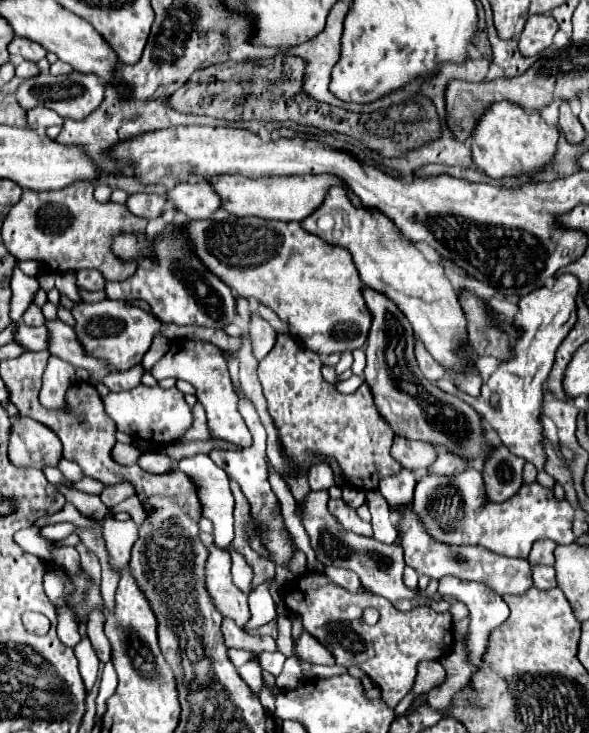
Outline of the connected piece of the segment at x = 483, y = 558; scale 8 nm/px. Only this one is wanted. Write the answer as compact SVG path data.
M406 507L398 517L398 527L402 529L402 547L404 547L404 561L418 573L428 575L430 579L440 579L442 575L456 575L466 581L478 581L488 585L498 595L522 595L532 587L532 571L526 559L512 559L496 555L484 547L450 547L436 543L428 533L422 529L420 519L416 513Z

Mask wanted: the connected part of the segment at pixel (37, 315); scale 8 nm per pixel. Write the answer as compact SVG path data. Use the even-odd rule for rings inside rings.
M34 303L26 309L26 313L24 313L22 321L24 321L28 327L38 327L38 325L44 325L44 323L46 323L46 319L44 319L44 315L42 315L40 307L36 307Z

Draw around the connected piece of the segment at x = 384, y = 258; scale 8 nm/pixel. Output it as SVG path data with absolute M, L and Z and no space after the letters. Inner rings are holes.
M334 187L326 201L310 217L302 221L304 229L328 245L342 245L350 251L360 279L372 289L390 297L414 327L414 333L426 345L428 353L444 369L460 369L462 359L454 355L458 345L468 345L466 319L458 303L458 295L444 275L442 265L426 261L426 257L396 229L396 225L378 209L358 209L346 197L346 191Z

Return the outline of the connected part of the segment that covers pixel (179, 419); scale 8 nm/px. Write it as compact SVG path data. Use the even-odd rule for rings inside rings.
M138 385L130 391L109 393L102 399L105 412L116 423L118 431L142 439L152 447L164 447L176 439L180 439L192 427L192 409L188 407L184 393L176 387L162 389L162 387L146 387Z

